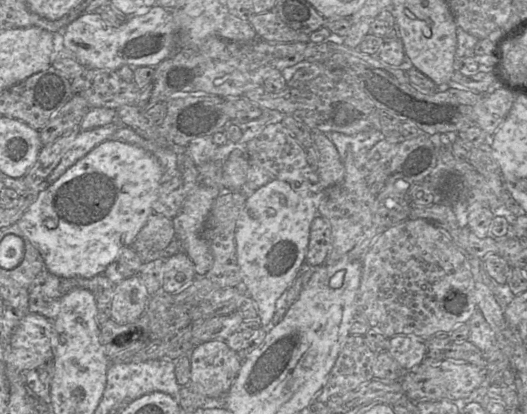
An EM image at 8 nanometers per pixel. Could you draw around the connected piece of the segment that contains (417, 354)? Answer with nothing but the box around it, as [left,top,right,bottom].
[388,335,427,371]

